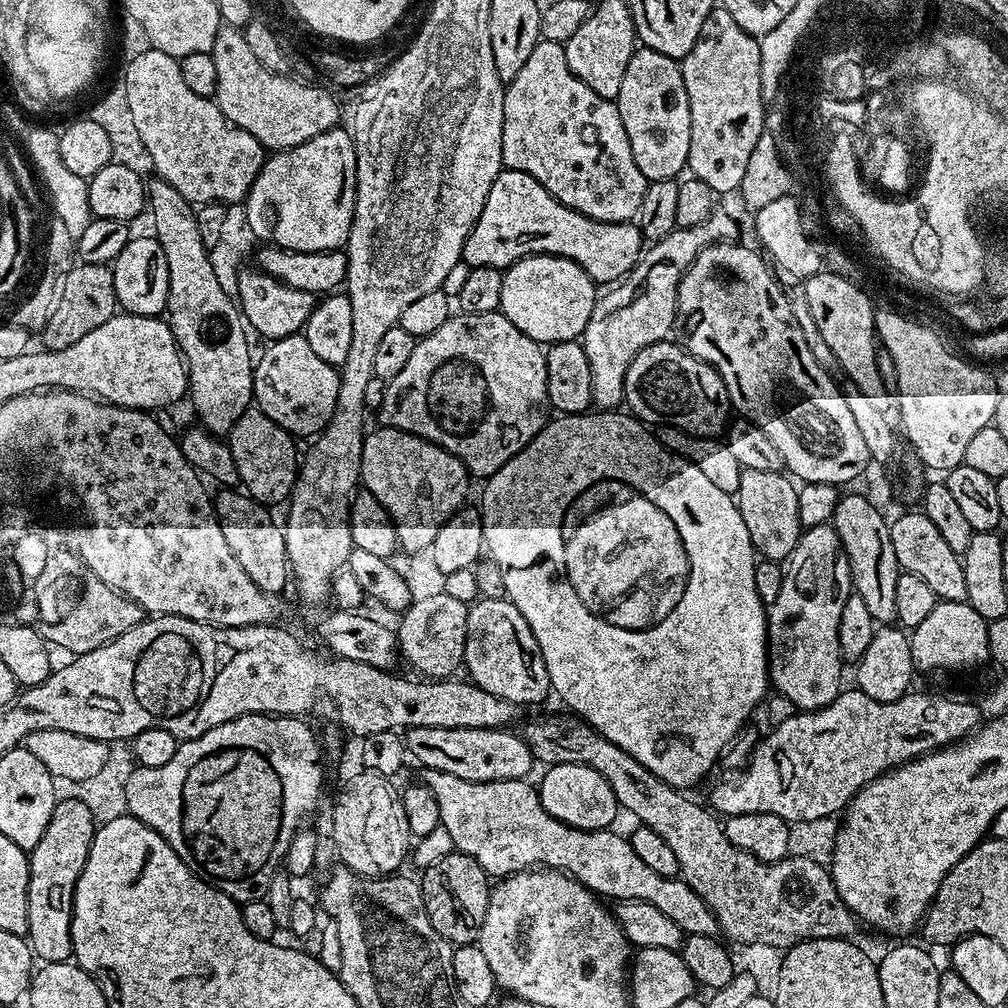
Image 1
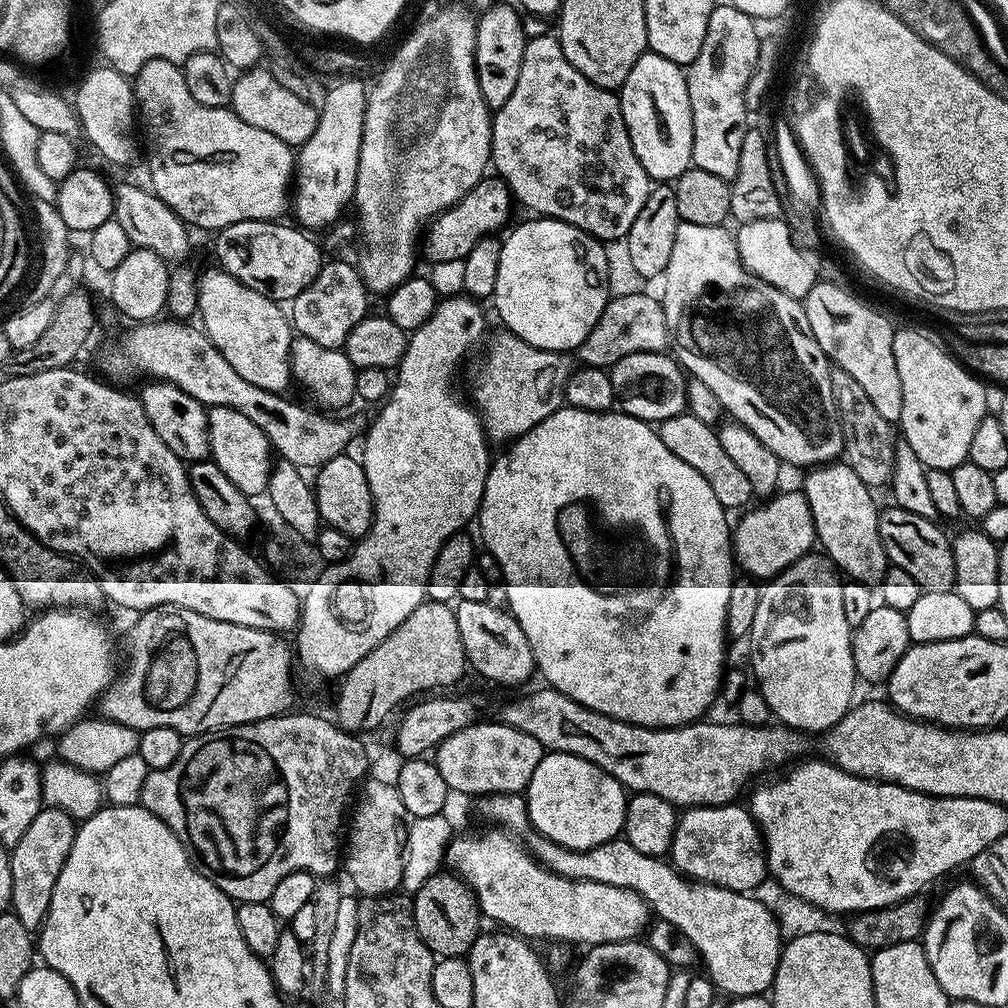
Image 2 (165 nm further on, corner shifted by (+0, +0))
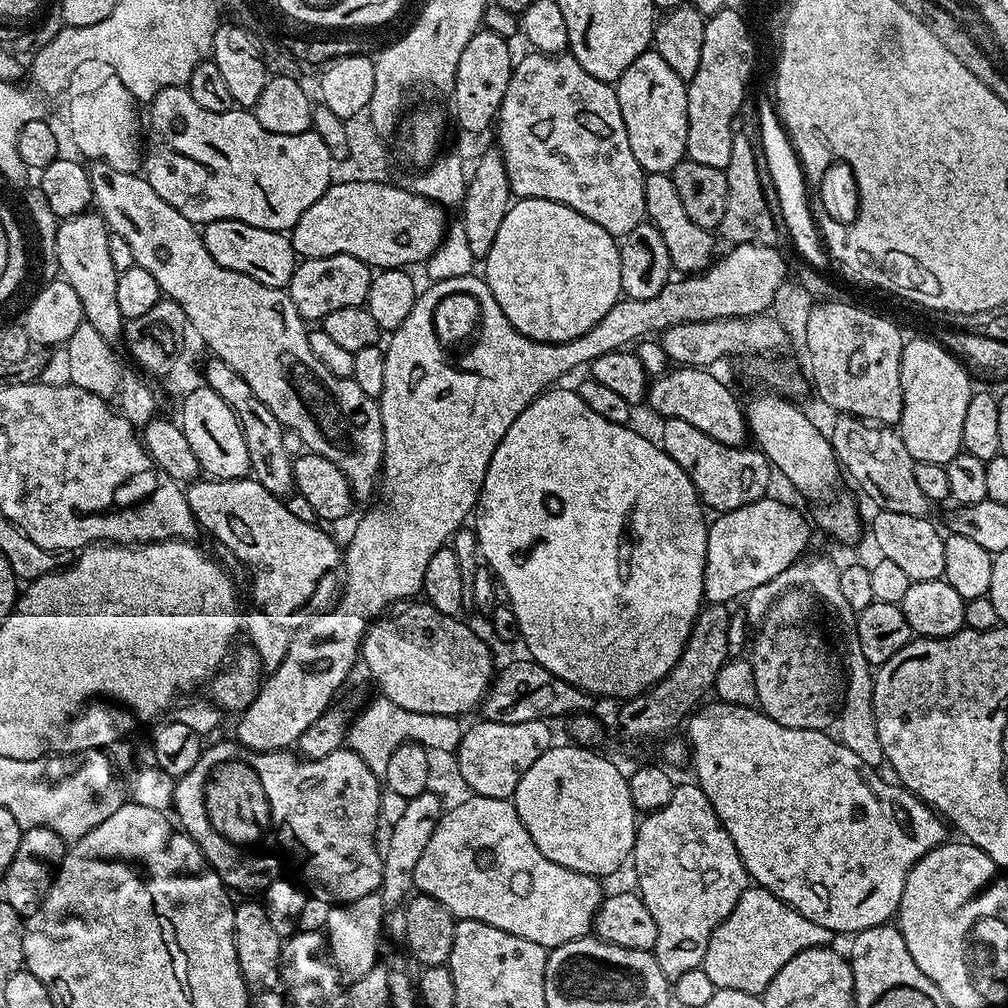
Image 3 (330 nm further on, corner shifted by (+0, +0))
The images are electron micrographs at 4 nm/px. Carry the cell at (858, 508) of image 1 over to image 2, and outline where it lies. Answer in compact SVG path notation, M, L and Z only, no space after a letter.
M847 462L821 464L809 471L802 485L810 514L814 518L816 538L823 555L848 580L878 586L890 567L880 537L880 512L872 501L873 489L858 478Z

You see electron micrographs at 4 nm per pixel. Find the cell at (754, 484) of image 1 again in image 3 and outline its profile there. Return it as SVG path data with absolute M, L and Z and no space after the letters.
M673 367L649 383L647 407L661 412L664 420L681 420L698 426L702 434L722 442L726 446L741 447L749 439L746 408L740 400L708 368Z

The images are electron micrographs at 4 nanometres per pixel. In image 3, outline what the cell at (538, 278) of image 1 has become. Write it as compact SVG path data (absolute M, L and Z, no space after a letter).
M520 198L509 207L482 268L482 279L488 284L490 294L494 294L494 302L502 306L502 314L522 334L544 344L561 344L586 334L622 296L617 237L590 222L590 218L570 210L570 206L549 200Z

